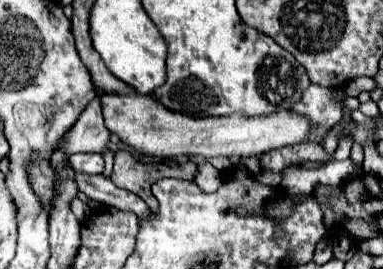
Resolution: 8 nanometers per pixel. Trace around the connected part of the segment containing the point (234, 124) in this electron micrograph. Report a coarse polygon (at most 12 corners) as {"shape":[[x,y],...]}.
{"shape":[[102,95],[106,129],[142,155],[250,157],[306,143],[294,111],[190,117]]}

